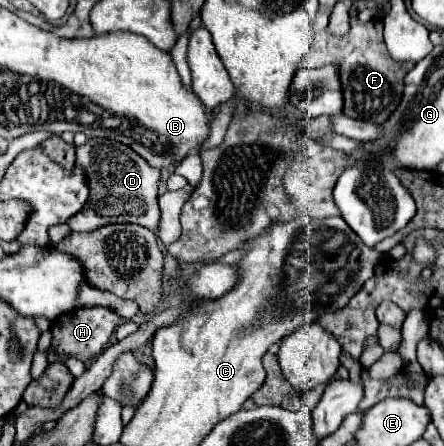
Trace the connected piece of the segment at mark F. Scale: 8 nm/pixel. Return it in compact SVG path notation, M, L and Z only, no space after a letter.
M350 16L350 30L344 36L334 36L328 30L316 34L316 42L312 48L312 56L306 56L300 66L304 68L322 68L326 64L334 64L338 68L342 96L344 96L344 114L356 120L382 124L392 110L396 110L402 94L402 82L414 62L396 62L390 58L384 38L382 38L382 22L368 20L366 24L358 20L358 16Z

